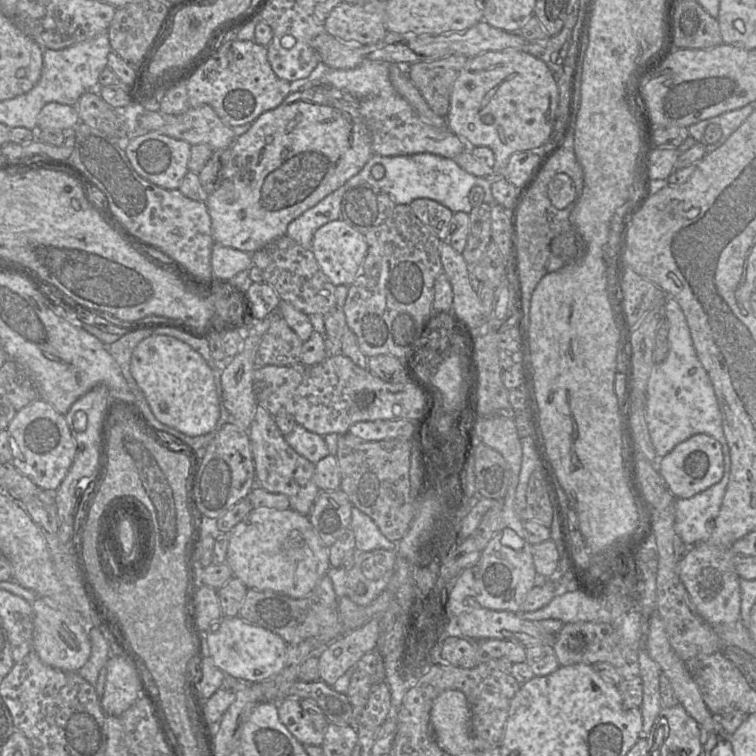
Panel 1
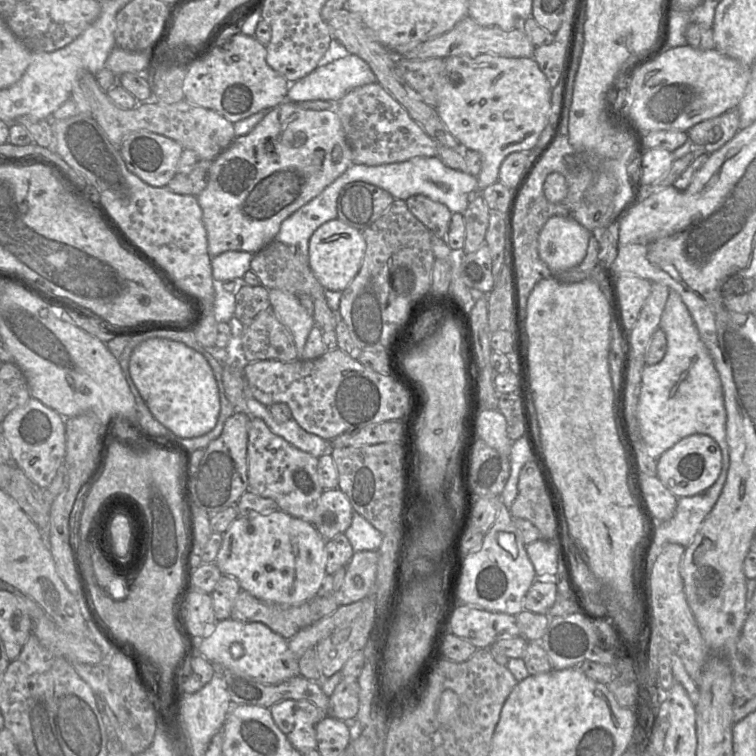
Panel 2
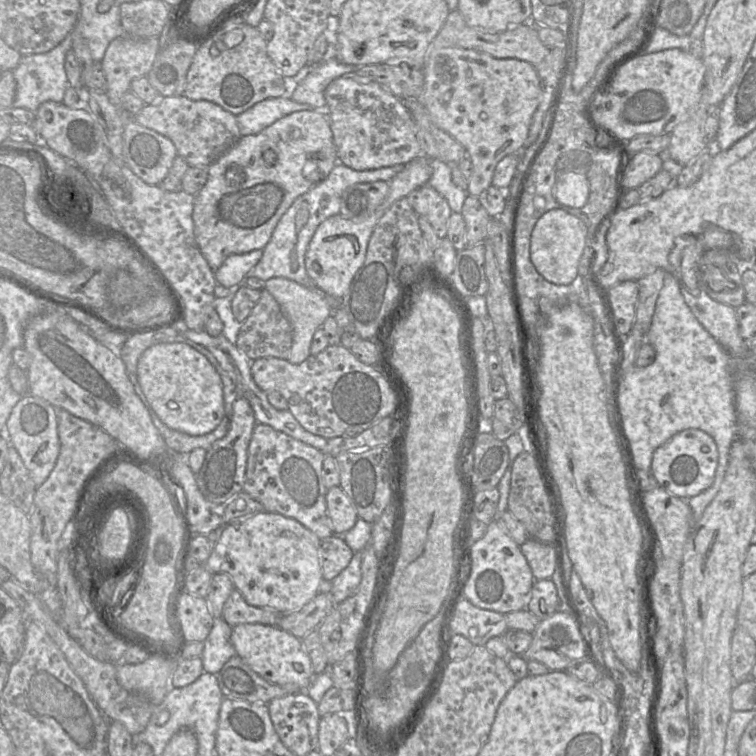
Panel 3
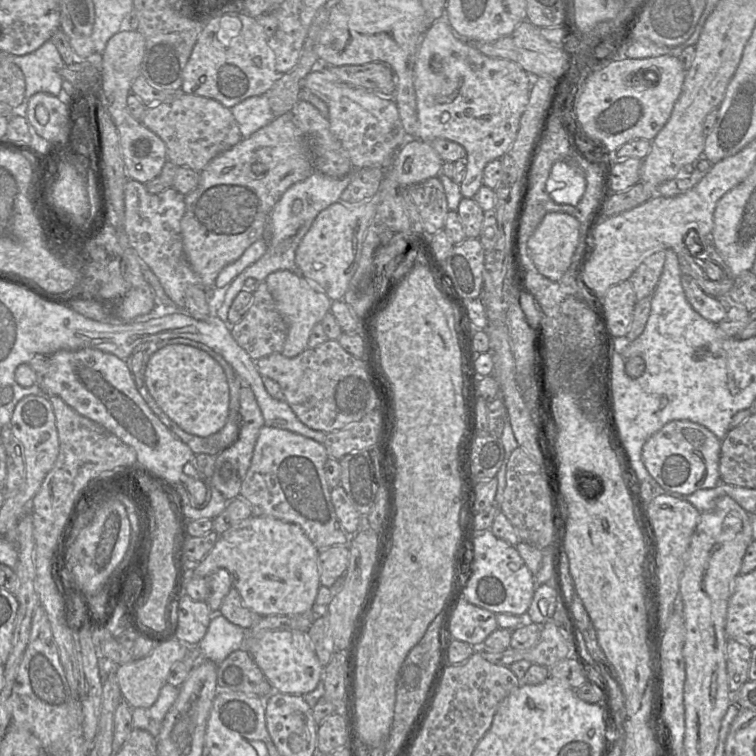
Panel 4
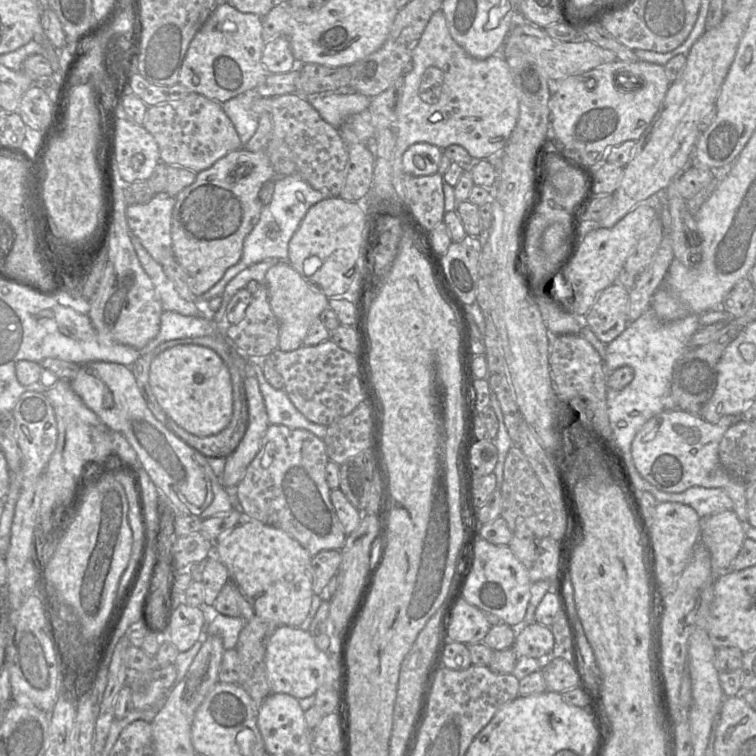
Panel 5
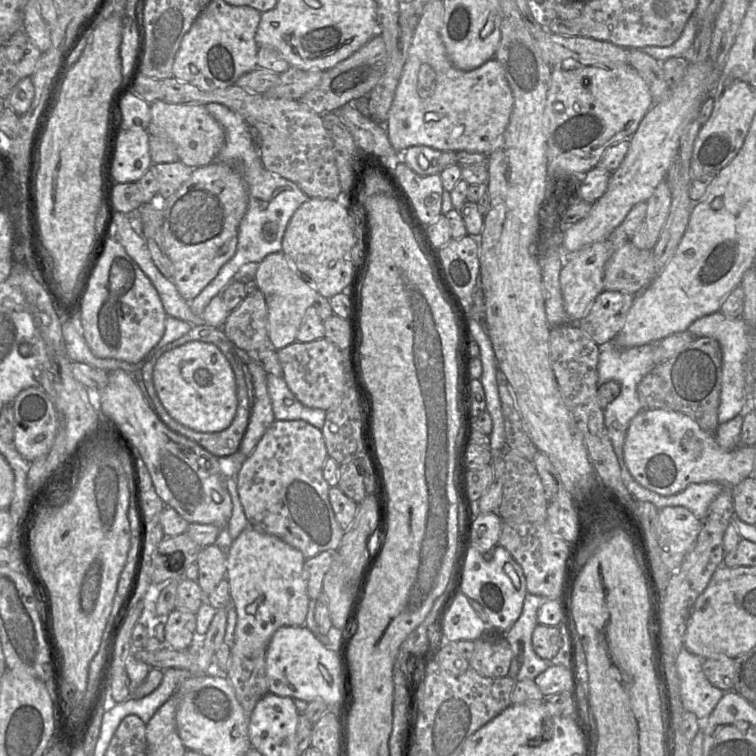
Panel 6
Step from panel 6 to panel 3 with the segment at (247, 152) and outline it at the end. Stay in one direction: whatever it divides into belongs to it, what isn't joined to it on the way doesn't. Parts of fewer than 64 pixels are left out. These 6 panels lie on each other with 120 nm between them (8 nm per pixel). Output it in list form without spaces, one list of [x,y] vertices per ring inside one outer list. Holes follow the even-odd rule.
[[[289,97],[264,99],[236,116],[241,136],[254,135],[278,119],[301,110],[315,110],[311,105],[299,103]],[[338,161],[325,179],[295,199],[278,221],[263,250],[256,249],[245,254],[232,254],[225,258],[221,266],[215,271],[217,284],[231,289],[232,286],[245,286],[249,277],[256,277],[262,281],[273,277],[283,277],[312,288],[313,282],[311,282],[305,267],[305,254],[317,227],[328,217],[340,213],[343,192],[357,183],[379,180],[389,182],[403,168],[404,165],[394,165],[358,171]]]

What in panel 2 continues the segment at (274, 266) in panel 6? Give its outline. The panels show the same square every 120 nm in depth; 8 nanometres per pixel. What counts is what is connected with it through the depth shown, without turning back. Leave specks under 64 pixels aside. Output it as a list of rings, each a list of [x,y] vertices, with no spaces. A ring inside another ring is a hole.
[[[269,289],[269,302],[278,319],[290,330],[299,359],[315,325],[313,316],[301,305],[296,295],[279,289]]]

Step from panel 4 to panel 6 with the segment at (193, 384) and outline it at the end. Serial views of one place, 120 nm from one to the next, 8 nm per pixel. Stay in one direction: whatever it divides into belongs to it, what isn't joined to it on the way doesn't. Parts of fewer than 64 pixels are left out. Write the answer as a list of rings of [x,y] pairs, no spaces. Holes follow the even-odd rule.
[[[189,341],[164,353],[156,362],[153,382],[168,414],[196,432],[221,432],[228,428],[237,410],[236,380],[230,363],[212,343]]]

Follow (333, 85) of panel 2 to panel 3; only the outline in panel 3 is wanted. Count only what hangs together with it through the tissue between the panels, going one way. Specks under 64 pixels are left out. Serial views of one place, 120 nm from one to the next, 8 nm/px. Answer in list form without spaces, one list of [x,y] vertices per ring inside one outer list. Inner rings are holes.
[[[331,58],[327,61],[323,61],[318,65],[311,67],[305,77],[297,84],[294,91],[289,92],[289,97],[296,102],[305,103],[311,105],[315,110],[326,110],[326,99],[324,91],[329,83],[345,74],[354,75],[355,68],[360,66],[353,66],[345,64],[339,61],[337,58]]]

